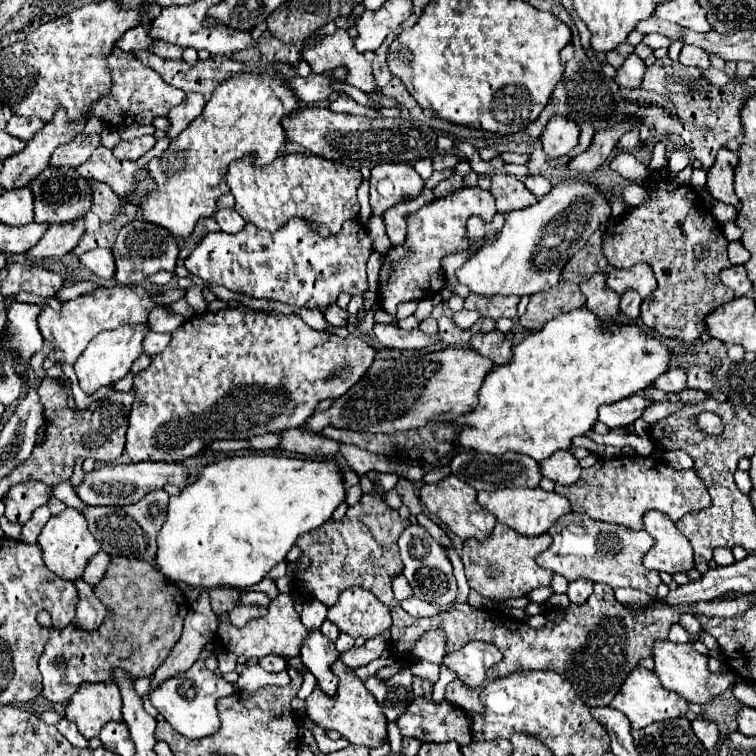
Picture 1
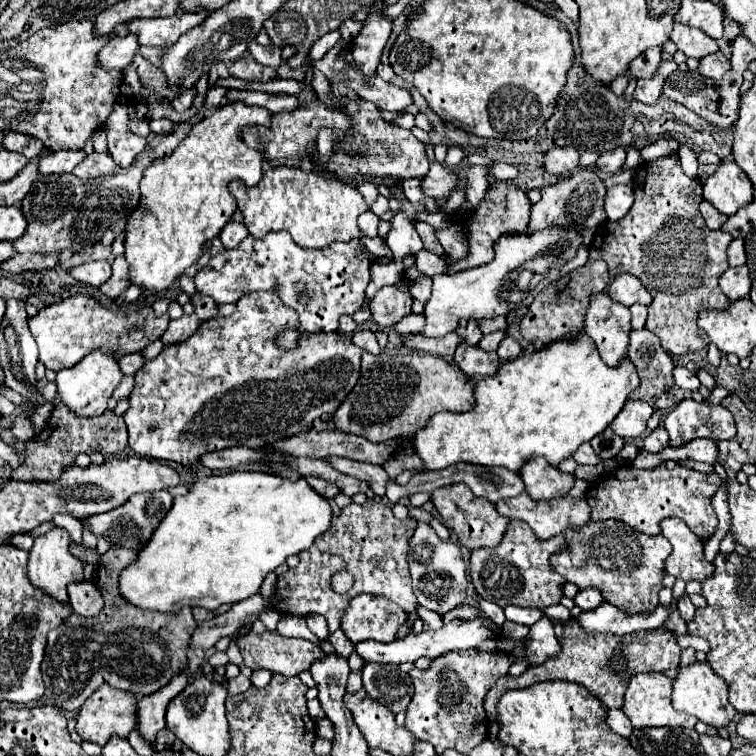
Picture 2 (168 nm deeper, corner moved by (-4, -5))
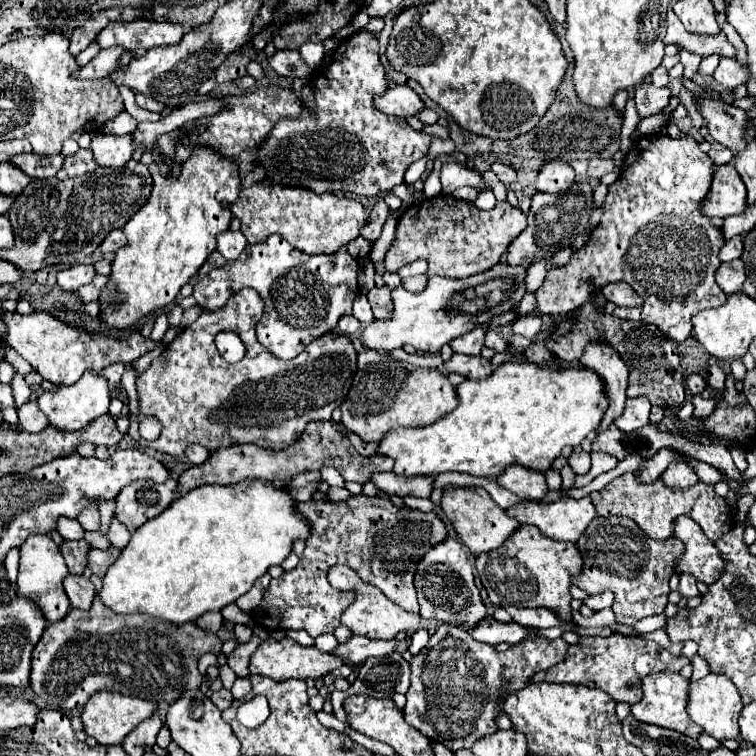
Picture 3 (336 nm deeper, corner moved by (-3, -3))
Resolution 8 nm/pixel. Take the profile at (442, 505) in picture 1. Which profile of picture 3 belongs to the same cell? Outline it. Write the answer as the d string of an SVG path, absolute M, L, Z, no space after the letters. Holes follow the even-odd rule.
M449 487L441 499L441 507L443 511L447 513L449 521L453 523L457 535L461 537L461 541L469 547L469 551L473 555L479 555L479 553L485 553L485 551L491 551L491 549L497 549L501 547L519 527L521 523L517 523L517 519L509 517L493 499L491 495L477 487L475 491L473 489L461 489L461 487Z

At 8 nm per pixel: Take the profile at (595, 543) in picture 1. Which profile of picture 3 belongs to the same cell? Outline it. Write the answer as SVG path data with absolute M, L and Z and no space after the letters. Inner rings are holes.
M595 517L577 541L577 547L583 555L583 571L573 577L573 583L589 595L611 591L615 595L613 613L619 623L635 625L647 615L663 613L669 603L669 577L675 573L677 559L685 553L685 545L677 537L655 541L633 519Z

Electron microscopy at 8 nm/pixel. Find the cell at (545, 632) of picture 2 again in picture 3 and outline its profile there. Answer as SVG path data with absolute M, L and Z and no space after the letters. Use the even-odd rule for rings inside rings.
M443 623L437 627L437 631L431 635L429 643L411 659L411 687L407 691L407 703L403 707L405 721L419 729L425 737L431 741L441 741L447 749L453 753L459 749L471 749L473 743L485 735L491 735L497 731L497 715L503 711L503 701L501 701L501 685L507 685L507 693L523 689L529 679L537 671L545 671L559 661L565 659L565 653L569 649L569 643L559 639L543 639L543 637L531 637L521 641L519 645L513 645L503 653L499 653L493 645L485 645L475 641L461 625L449 625Z

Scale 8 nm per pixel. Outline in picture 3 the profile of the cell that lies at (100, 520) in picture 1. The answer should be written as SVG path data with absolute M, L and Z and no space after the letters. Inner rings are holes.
M149 479L133 481L117 495L117 519L129 529L135 531L149 519L157 517L171 505L175 495L177 481L169 479L165 483L155 483Z

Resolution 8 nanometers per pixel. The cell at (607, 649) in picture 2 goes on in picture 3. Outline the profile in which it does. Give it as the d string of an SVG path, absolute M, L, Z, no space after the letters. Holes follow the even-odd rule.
M611 635L607 639L603 637L581 637L579 645L569 647L565 661L559 665L537 673L533 677L533 683L571 683L571 685L585 685L595 687L605 693L609 693L615 701L625 703L639 703L643 699L641 693L641 679L657 671L673 671L679 673L689 663L687 657L675 657L667 649L659 647L655 641L645 641L641 637L623 637L623 635Z

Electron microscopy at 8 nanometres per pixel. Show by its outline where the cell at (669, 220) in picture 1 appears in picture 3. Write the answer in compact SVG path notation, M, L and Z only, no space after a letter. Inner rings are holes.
M653 133L633 141L633 147L621 165L619 179L607 191L599 225L591 231L587 245L575 251L567 265L551 267L547 271L543 285L535 291L535 311L547 317L561 317L581 307L593 291L599 291L607 283L625 281L643 299L641 319L657 325L669 339L677 343L685 341L691 335L691 315L719 307L727 299L715 285L715 271L721 265L717 253L725 245L725 239L721 229L699 213L699 203L709 193L711 179L713 163L691 135L681 133L679 137L669 137L665 133Z

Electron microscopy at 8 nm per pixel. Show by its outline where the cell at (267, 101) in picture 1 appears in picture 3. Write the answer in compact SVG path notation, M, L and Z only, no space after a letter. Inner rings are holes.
M195 145L191 151L191 157L181 165L179 179L173 179L173 177L165 179L159 173L159 167L155 163L149 165L149 171L153 177L151 197L147 205L139 213L135 213L133 219L123 227L127 245L115 253L111 263L109 283L105 285L105 289L101 289L97 299L101 305L99 321L105 323L109 329L119 329L119 331L131 329L141 319L153 315L155 311L161 311L163 307L175 301L175 297L179 295L179 289L191 279L191 275L195 275L201 269L207 257L215 251L217 235L229 229L233 213L229 209L219 209L219 205L223 205L223 201L225 203L237 201L241 191L237 165L233 165L233 161L221 157L213 149L201 147L201 145Z

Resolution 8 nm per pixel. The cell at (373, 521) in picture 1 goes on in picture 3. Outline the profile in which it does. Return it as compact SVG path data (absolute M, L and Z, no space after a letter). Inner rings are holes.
M351 495L347 501L315 501L297 503L297 511L309 521L313 533L305 541L305 551L299 557L299 565L293 571L285 571L279 579L273 579L261 605L253 609L253 621L267 629L303 629L313 639L323 633L333 633L339 627L339 617L353 601L353 591L333 589L327 581L327 571L343 563L357 571L365 583L379 587L389 599L411 613L419 613L415 597L413 577L421 557L437 543L445 541L447 527L435 511L423 513L409 507L397 507L383 497Z

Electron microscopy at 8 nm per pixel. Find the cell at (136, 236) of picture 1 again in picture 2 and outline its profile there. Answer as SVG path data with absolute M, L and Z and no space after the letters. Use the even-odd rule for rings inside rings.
M118 255L112 263L112 277L100 287L100 291L108 297L118 297L130 287L130 267L124 255Z

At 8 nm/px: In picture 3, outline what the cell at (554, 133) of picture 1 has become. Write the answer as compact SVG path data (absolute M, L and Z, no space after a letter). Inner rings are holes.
M551 161L537 175L535 187L539 193L561 193L575 183L575 171L563 161Z

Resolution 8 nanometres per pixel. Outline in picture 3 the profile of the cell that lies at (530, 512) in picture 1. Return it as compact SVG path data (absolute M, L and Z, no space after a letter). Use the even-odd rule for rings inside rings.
M581 497L559 499L557 503L519 503L507 509L507 515L523 525L535 525L555 541L577 543L597 513L591 497Z

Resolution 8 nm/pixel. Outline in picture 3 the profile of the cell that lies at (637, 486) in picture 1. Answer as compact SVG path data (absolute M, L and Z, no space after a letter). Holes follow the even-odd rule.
M625 473L617 479L613 479L609 485L605 485L601 491L591 493L591 499L593 499L593 505L597 505L597 513L601 517L611 517L611 515L629 517L651 539L673 537L673 521L679 515L689 515L693 521L697 521L711 541L717 541L719 537L729 533L735 525L733 507L727 505L727 501L713 491L713 485L707 485L707 483L699 483L699 485L693 485L691 489L675 491L675 489L665 487L665 483L661 479L651 485L645 485L633 473Z

